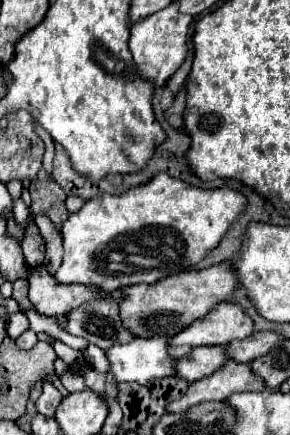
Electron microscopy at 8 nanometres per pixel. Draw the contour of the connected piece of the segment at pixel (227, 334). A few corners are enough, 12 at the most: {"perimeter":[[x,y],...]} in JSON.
{"perimeter":[[233,303],[169,337],[171,345],[223,345],[253,333]]}

